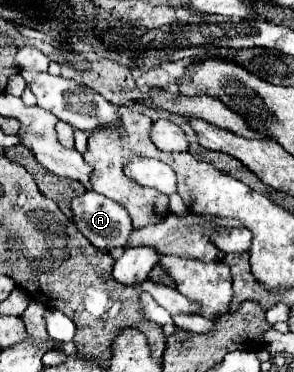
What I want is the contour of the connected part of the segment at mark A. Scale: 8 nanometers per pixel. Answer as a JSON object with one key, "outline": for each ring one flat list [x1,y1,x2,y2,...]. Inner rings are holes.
{"outline":[[93,190,77,196,77,200,71,200,71,210,73,210,73,222,79,228,79,232,101,252,109,252,111,248,127,248,129,234,135,230,131,224,129,212,115,200,97,194]]}

